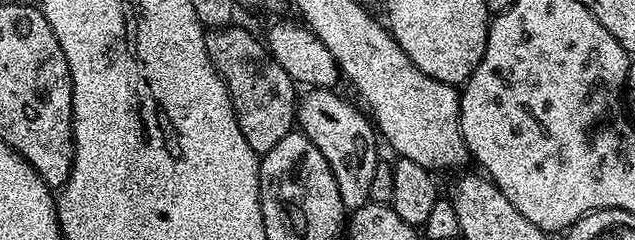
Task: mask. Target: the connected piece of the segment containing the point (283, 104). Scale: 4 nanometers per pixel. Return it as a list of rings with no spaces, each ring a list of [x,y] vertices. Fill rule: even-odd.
[[[239,23],[223,25],[220,29],[210,29],[204,34],[206,51],[216,68],[216,74],[224,81],[226,91],[230,95],[230,103],[234,107],[234,115],[238,119],[238,127],[242,135],[246,135],[246,143],[257,155],[270,151],[284,138],[293,132],[297,124],[298,86],[295,81],[282,71],[282,67],[268,52],[268,46],[260,41],[248,29]]]

